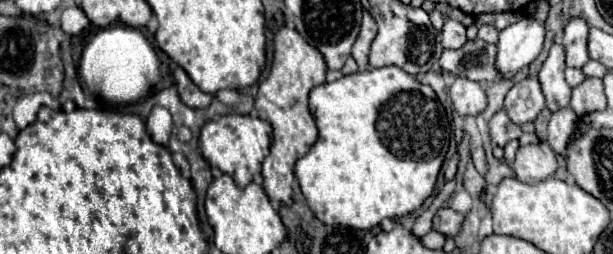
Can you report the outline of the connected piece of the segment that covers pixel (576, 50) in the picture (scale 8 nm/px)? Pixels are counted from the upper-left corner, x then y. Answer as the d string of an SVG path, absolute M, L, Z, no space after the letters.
M570 18L570 22L564 26L564 38L562 44L566 46L566 66L582 68L590 58L588 58L588 22L584 18Z

